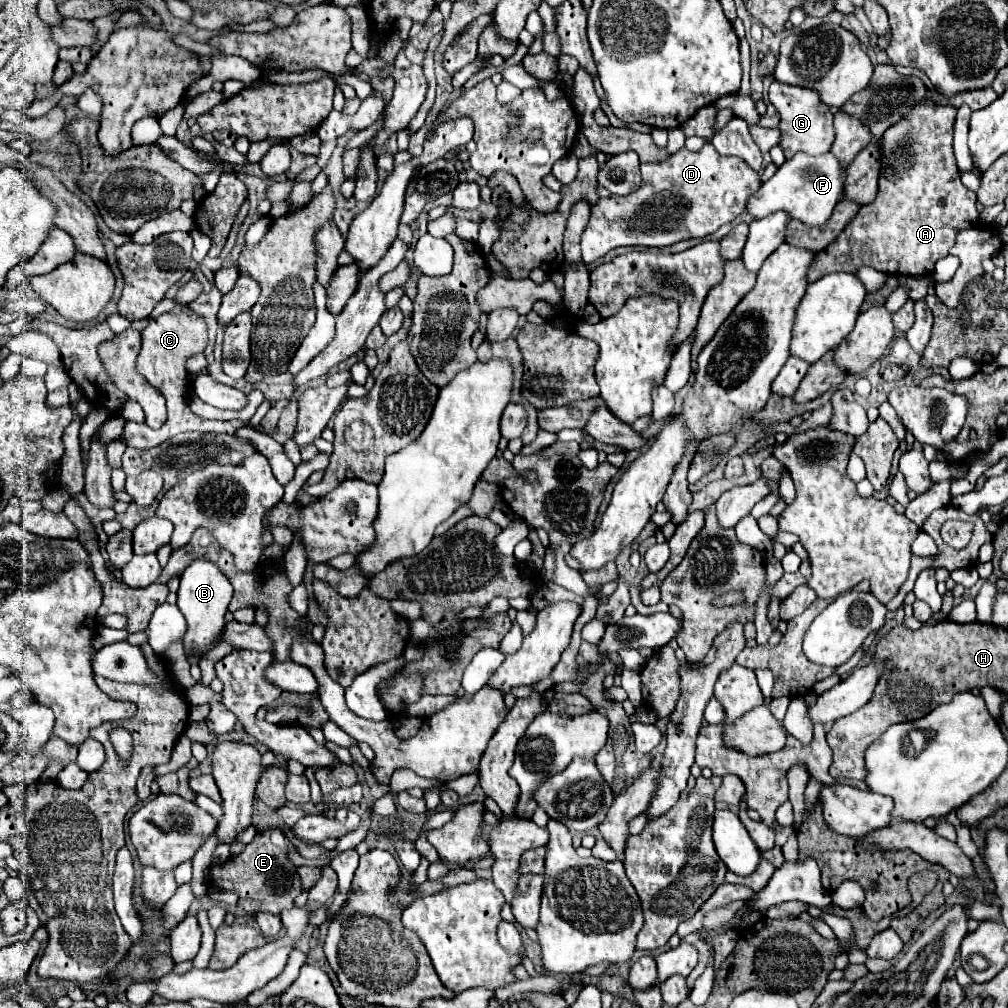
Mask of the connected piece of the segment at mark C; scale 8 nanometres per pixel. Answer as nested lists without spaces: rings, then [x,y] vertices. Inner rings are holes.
[[[177,306],[157,318],[151,318],[149,324],[141,330],[142,344],[139,358],[137,358],[137,370],[151,382],[153,386],[159,386],[169,402],[169,418],[159,430],[151,430],[145,423],[127,422],[123,436],[127,440],[127,446],[133,448],[153,448],[165,442],[167,438],[173,438],[181,432],[219,432],[219,434],[235,434],[239,428],[249,426],[249,422],[243,420],[201,420],[189,410],[189,390],[187,390],[187,370],[185,362],[189,356],[203,352],[209,338],[207,338],[207,324],[201,316],[197,316],[193,310]],[[181,312],[181,316],[179,316]]]

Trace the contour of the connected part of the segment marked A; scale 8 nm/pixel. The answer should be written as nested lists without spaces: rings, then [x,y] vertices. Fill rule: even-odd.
[[[923,100],[895,126],[885,130],[879,138],[881,174],[877,198],[861,206],[837,240],[813,258],[807,282],[815,282],[831,272],[855,274],[861,266],[871,266],[893,276],[933,274],[935,262],[945,258],[955,244],[957,228],[973,228],[979,218],[975,210],[975,192],[961,184],[961,172],[953,156],[955,114],[957,108],[951,104]],[[891,164],[909,166],[891,174]]]

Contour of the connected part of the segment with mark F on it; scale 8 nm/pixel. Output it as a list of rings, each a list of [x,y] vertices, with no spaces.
[[[831,152],[821,156],[807,156],[797,154],[789,160],[785,160],[777,172],[761,184],[761,188],[747,198],[747,214],[753,220],[765,218],[773,212],[787,212],[789,218],[795,218],[803,222],[805,226],[823,226],[829,220],[829,214],[833,212],[833,206],[843,198],[843,172],[837,162],[837,158],[831,156]]]

